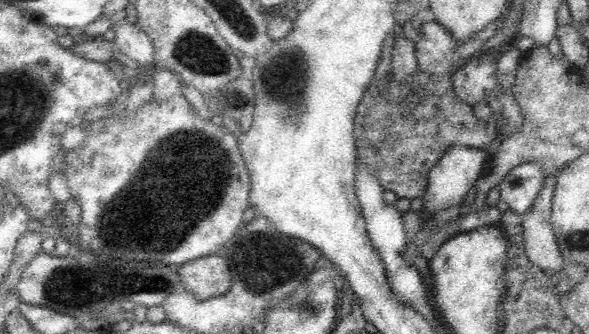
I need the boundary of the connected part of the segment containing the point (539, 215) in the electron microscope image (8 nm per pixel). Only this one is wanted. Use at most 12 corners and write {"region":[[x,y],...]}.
{"region":[[556,180],[521,217],[526,257],[557,270],[564,263],[550,218]]}

